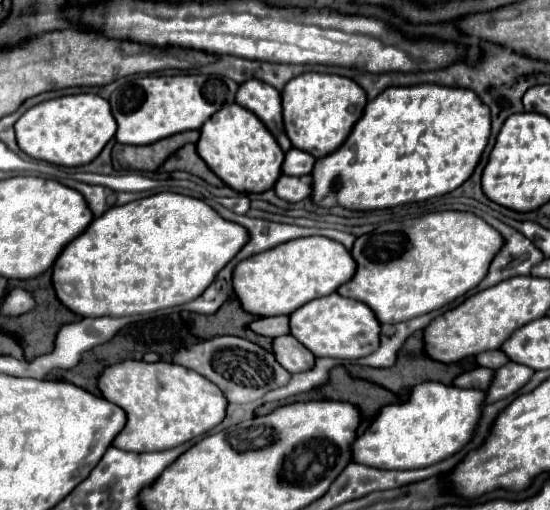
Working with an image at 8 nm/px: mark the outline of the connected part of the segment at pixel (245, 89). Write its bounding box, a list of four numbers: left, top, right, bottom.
[237,79,291,151]

